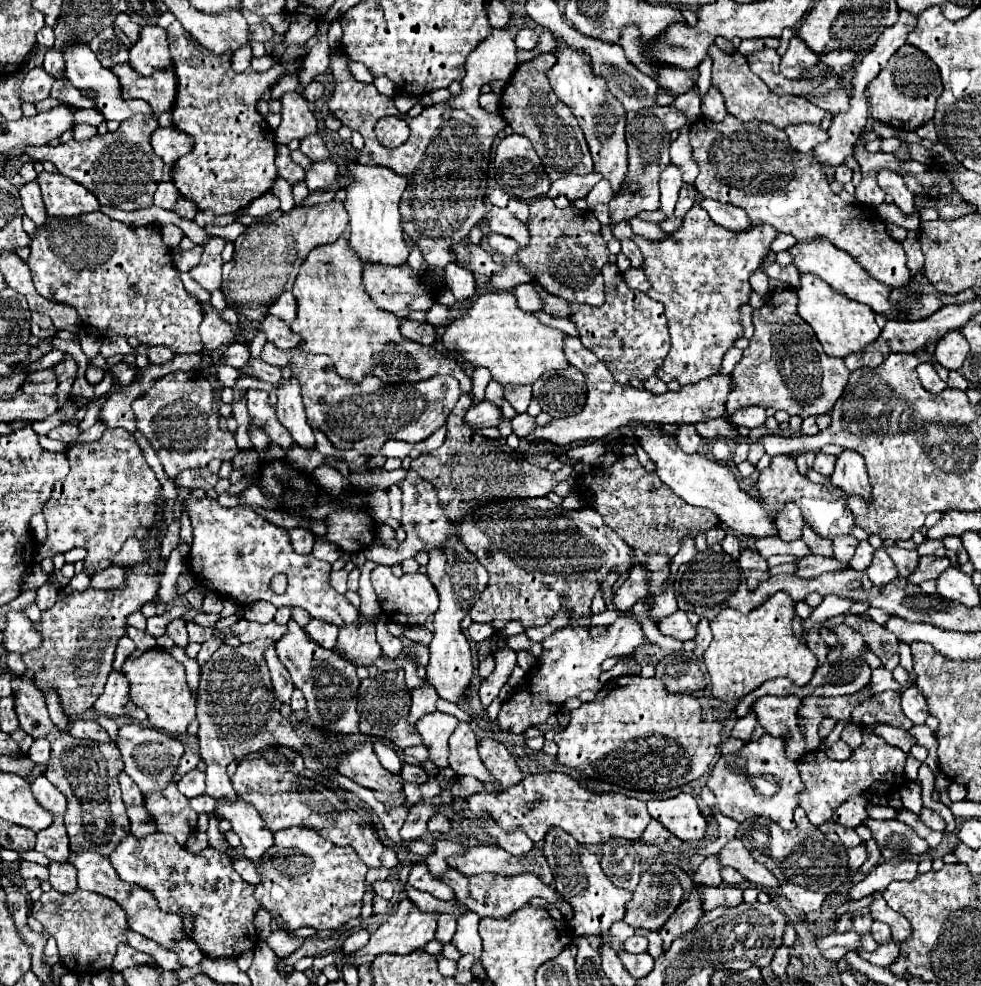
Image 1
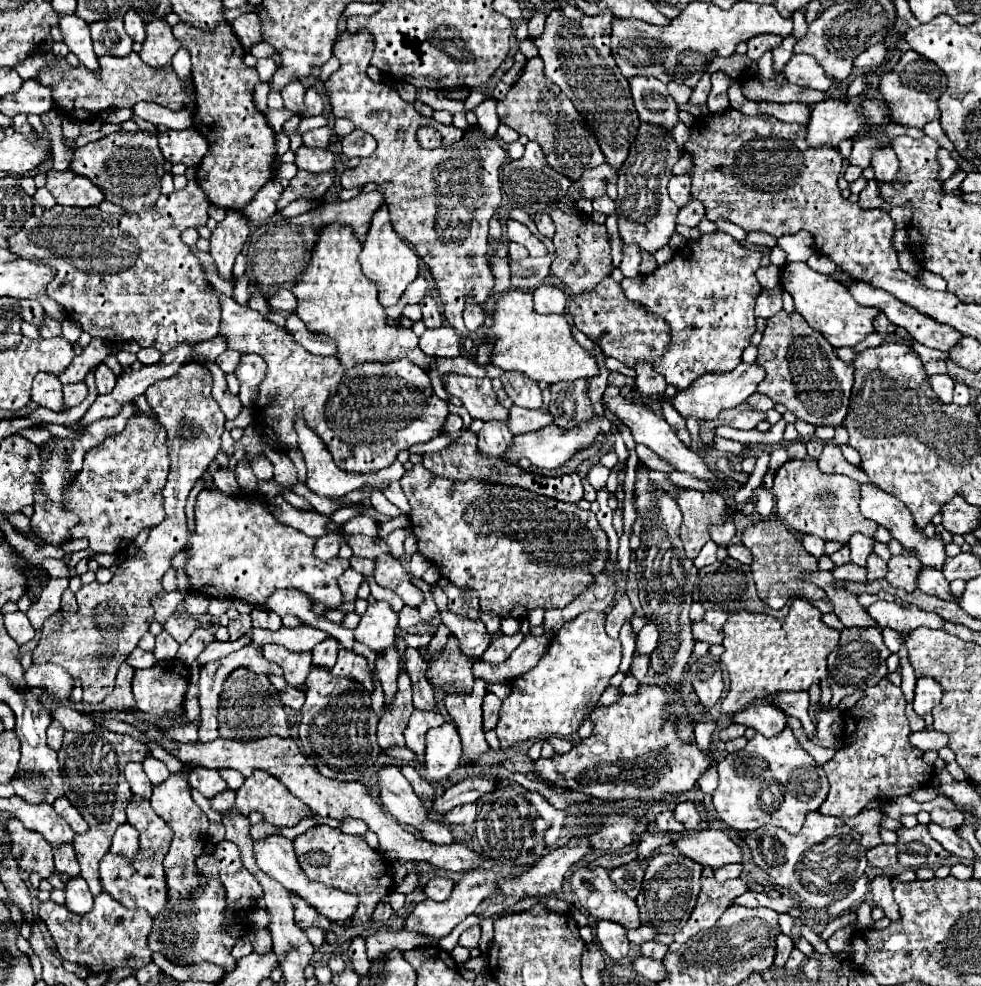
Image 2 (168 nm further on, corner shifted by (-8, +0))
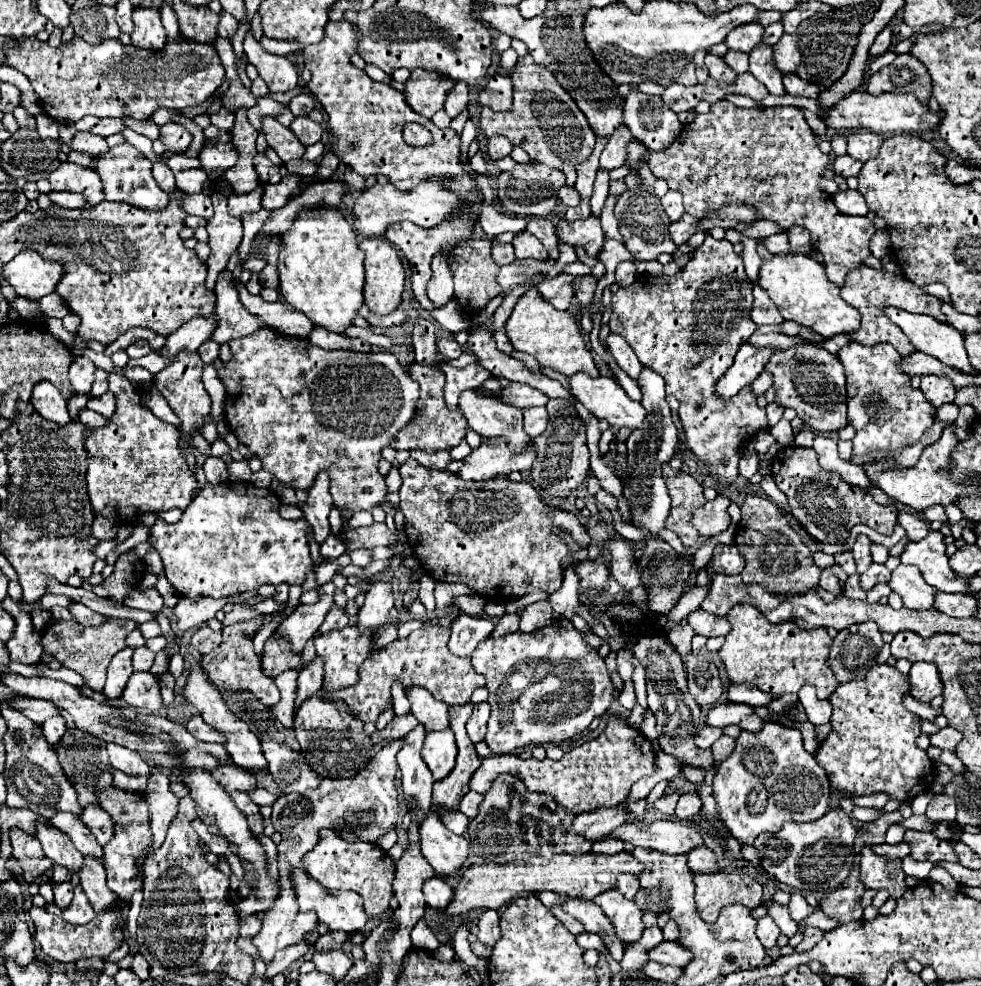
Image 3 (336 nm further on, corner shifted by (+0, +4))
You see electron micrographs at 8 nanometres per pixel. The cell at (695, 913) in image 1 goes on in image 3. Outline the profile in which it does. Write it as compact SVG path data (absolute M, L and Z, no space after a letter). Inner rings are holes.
M727 872L695 874L695 902L705 922L715 922L719 916L719 910L727 904L743 904L749 908L757 908L763 902L761 894L763 894L763 886L747 874L727 874Z

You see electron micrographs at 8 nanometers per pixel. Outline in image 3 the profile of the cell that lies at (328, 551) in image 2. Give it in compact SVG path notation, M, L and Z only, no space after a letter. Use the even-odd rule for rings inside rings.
M329 534L325 542L321 542L321 554L323 554L325 558L339 558L345 550L347 550L345 542L343 542L341 538L333 536L333 534Z

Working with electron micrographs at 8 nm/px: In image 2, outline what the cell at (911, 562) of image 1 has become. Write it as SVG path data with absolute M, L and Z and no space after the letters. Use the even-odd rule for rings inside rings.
M921 568L919 572L919 578L917 578L917 586L921 592L925 594L931 594L935 598L941 598L941 600L949 600L953 604L959 604L959 596L953 596L951 588L949 588L949 582L943 578L943 574L939 570L933 570L933 568Z

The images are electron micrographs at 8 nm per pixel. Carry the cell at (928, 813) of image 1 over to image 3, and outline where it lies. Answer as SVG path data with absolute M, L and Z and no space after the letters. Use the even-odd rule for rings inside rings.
M935 794L927 806L927 818L933 822L953 822L955 820L955 800L947 794Z

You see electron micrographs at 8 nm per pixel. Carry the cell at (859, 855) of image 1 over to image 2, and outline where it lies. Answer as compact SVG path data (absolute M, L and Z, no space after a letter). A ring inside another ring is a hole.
M879 844L879 846L875 846L875 848L871 848L871 850L867 852L867 860L869 860L871 866L879 866L879 868L891 866L891 864L897 862L897 852L899 852L897 846Z

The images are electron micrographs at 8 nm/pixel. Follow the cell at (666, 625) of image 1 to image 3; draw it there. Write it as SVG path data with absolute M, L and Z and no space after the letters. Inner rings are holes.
M693 610L687 618L689 626L693 628L695 634L701 634L701 636L727 636L727 632L731 630L729 622L725 618L719 618L719 616L713 616L713 614L707 614L703 610Z

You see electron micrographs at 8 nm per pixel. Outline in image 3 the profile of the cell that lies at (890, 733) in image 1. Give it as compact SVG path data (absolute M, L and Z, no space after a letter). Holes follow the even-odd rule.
M947 726L947 728L939 730L937 734L929 734L929 740L931 740L931 746L937 746L941 750L955 750L955 746L961 740L961 732Z

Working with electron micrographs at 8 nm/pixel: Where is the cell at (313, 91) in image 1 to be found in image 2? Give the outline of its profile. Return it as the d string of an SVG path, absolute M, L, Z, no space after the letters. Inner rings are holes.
M309 88L305 92L305 116L319 116L321 112L323 112L323 96L315 88Z

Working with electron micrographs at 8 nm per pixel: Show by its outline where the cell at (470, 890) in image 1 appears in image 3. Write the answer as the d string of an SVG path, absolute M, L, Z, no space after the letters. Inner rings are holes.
M605 808L599 812L585 812L577 814L573 822L573 830L581 834L585 840L599 840L605 838L609 832L625 824L629 814L617 810L617 808Z

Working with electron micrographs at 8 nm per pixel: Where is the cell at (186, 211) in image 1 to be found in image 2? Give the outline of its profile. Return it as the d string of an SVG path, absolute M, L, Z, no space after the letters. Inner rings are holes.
M191 180L183 190L169 196L159 196L153 210L141 214L107 214L99 208L67 208L53 206L45 210L41 218L31 216L25 226L7 238L7 248L19 258L41 260L57 268L55 280L47 286L47 294L59 302L67 314L77 320L91 336L105 338L109 342L137 342L139 346L153 346L161 354L171 352L181 342L201 342L215 338L221 322L219 298L209 292L209 280L201 268L199 258L181 242L185 228L201 228L207 222L209 200L201 186Z

